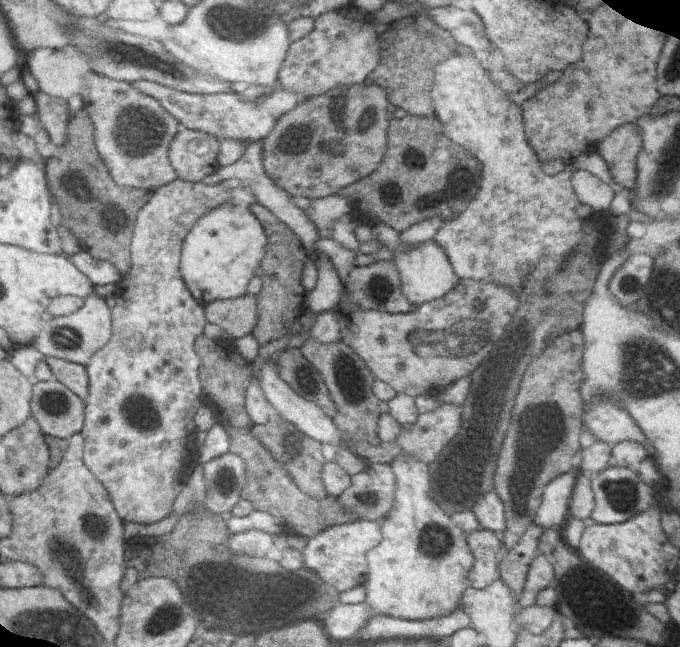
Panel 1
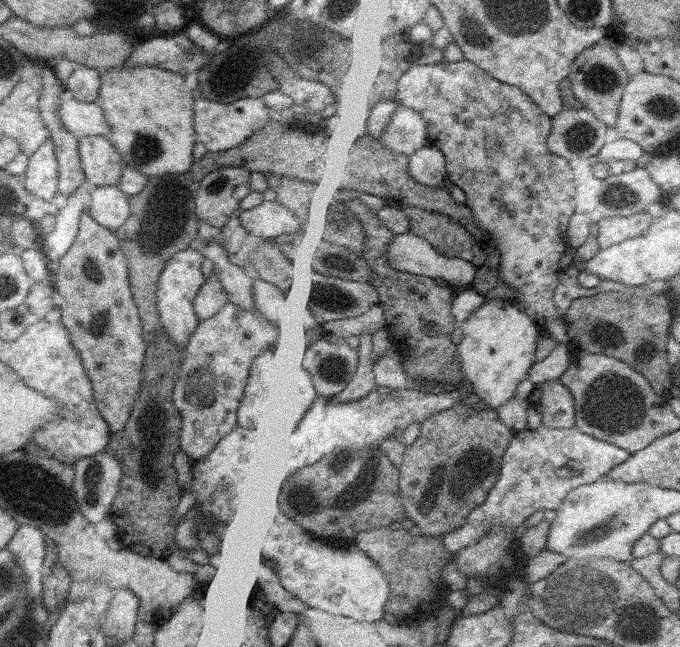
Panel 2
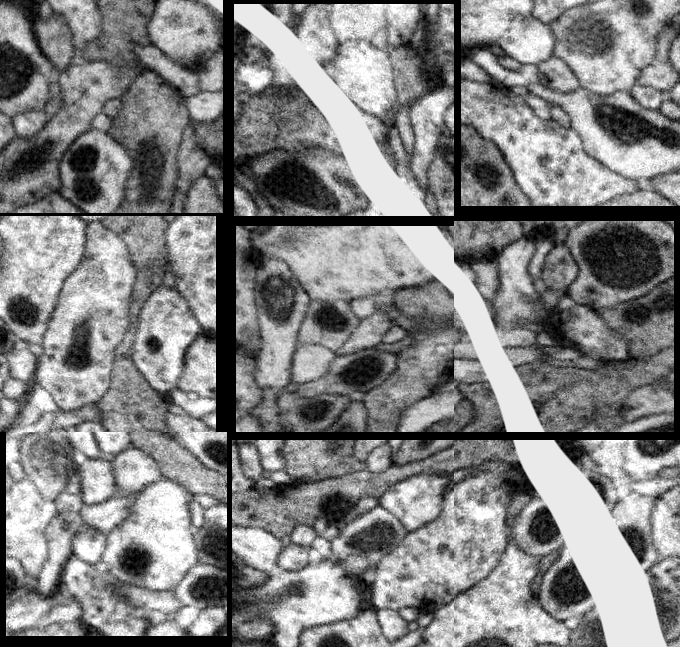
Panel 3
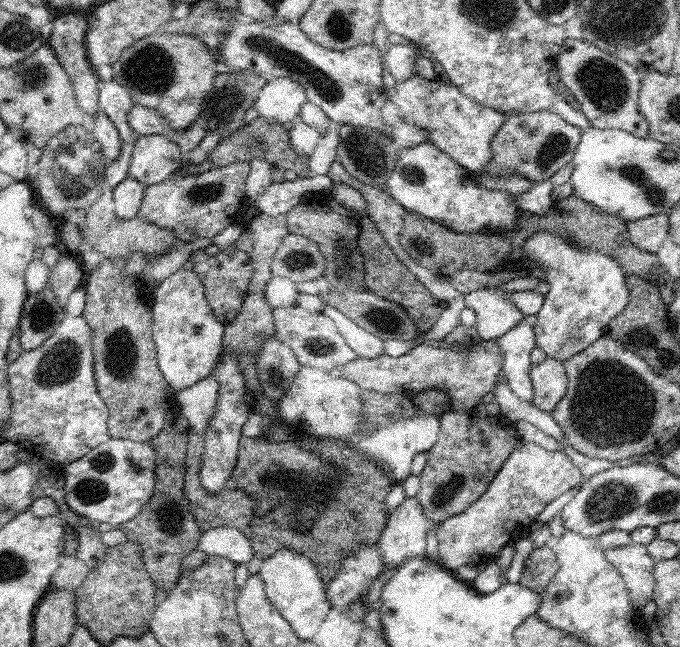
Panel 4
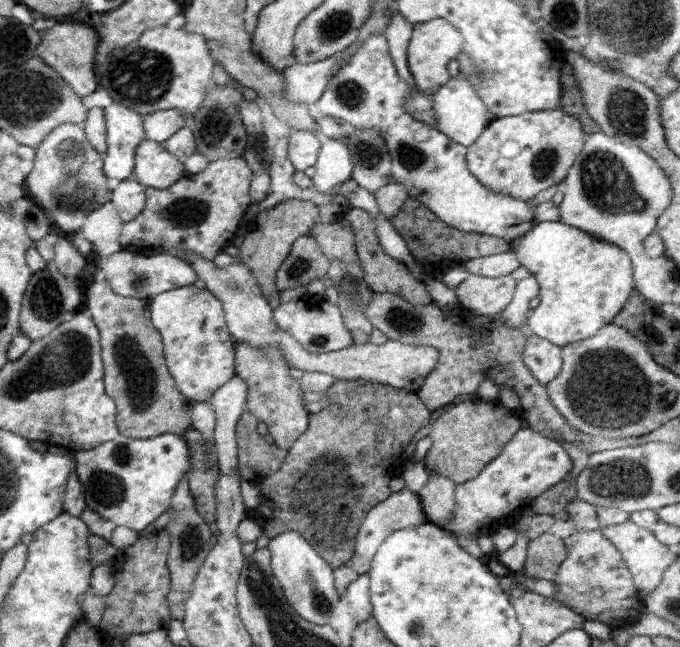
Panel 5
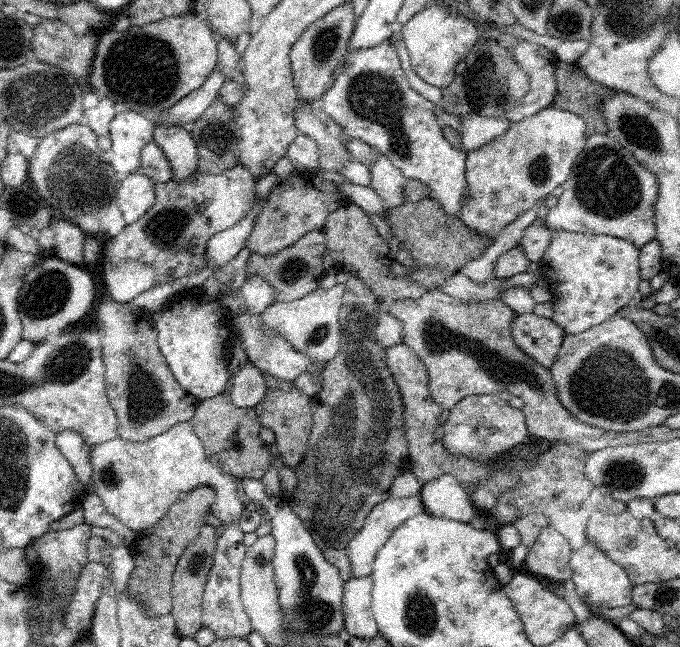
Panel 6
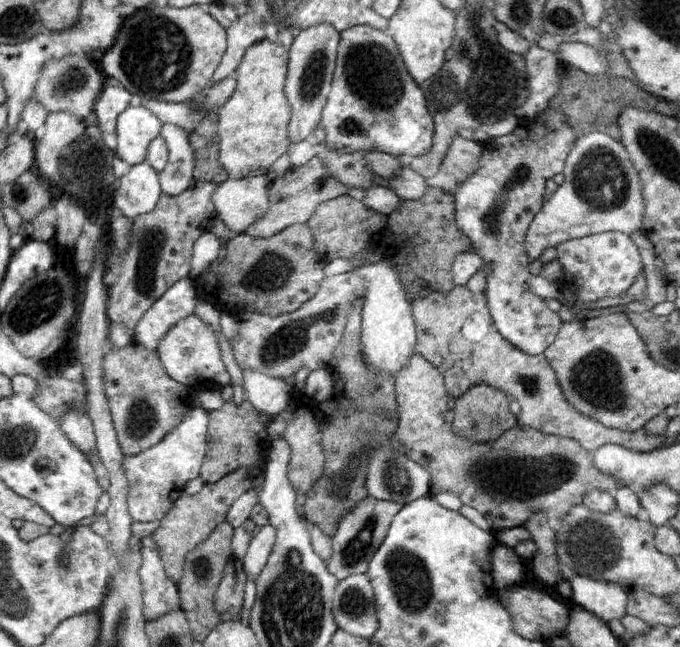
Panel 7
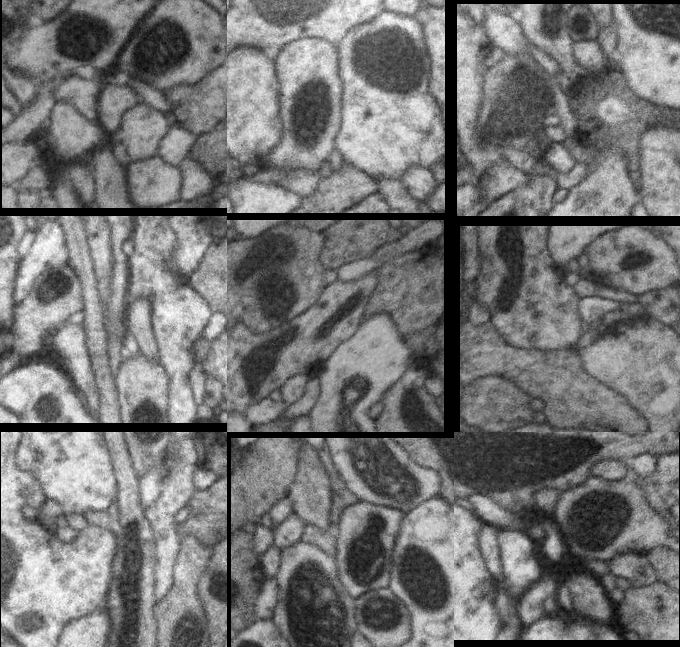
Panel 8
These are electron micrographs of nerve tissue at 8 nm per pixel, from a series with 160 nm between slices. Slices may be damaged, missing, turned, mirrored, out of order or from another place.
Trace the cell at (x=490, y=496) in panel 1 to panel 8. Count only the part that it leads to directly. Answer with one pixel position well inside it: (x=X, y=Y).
(x=153, y=183)

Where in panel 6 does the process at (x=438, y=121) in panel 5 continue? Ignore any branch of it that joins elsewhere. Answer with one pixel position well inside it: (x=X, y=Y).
(x=478, y=131)

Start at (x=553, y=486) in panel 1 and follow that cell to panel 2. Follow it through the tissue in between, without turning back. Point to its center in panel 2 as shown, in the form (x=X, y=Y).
(x=57, y=244)

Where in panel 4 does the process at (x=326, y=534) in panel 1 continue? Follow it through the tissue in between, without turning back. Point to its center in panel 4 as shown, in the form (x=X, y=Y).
(x=281, y=101)

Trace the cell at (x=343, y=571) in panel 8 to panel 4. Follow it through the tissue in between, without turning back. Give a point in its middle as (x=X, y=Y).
(x=405, y=535)

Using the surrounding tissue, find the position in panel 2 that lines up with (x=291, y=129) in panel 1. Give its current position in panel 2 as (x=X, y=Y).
(x=485, y=476)

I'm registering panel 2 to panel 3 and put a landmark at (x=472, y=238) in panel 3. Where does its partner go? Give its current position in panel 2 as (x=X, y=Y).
(x=461, y=420)

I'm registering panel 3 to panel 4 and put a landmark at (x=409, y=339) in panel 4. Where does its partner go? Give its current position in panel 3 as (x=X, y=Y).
(x=410, y=345)

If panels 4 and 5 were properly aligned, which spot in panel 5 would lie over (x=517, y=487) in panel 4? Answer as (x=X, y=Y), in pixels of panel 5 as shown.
(x=514, y=474)

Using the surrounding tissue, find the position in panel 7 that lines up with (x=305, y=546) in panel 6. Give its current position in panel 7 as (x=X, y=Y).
(x=299, y=546)

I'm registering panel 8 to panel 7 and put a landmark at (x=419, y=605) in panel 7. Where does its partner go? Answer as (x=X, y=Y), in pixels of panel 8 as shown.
(x=436, y=618)

